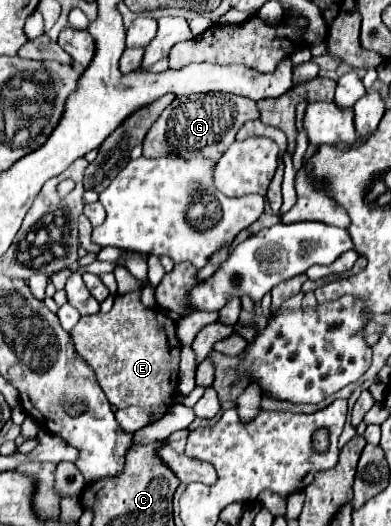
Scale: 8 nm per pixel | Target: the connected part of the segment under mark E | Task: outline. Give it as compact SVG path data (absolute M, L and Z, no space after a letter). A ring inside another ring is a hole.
M142 282L136 292L116 296L114 308L108 314L82 316L70 330L76 354L94 370L96 380L112 406L160 406L178 386L180 342L176 338L176 322L164 312L142 304L140 296L146 284L148 282Z

